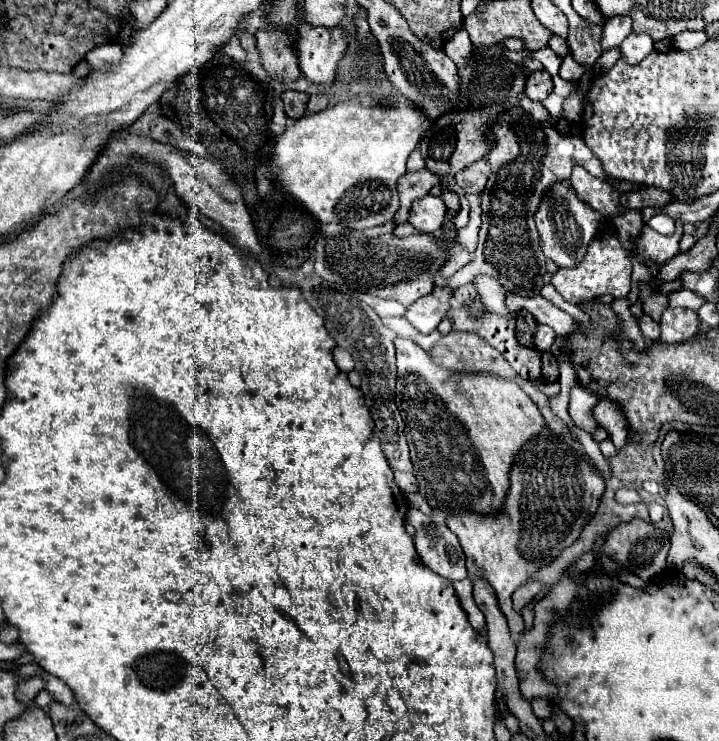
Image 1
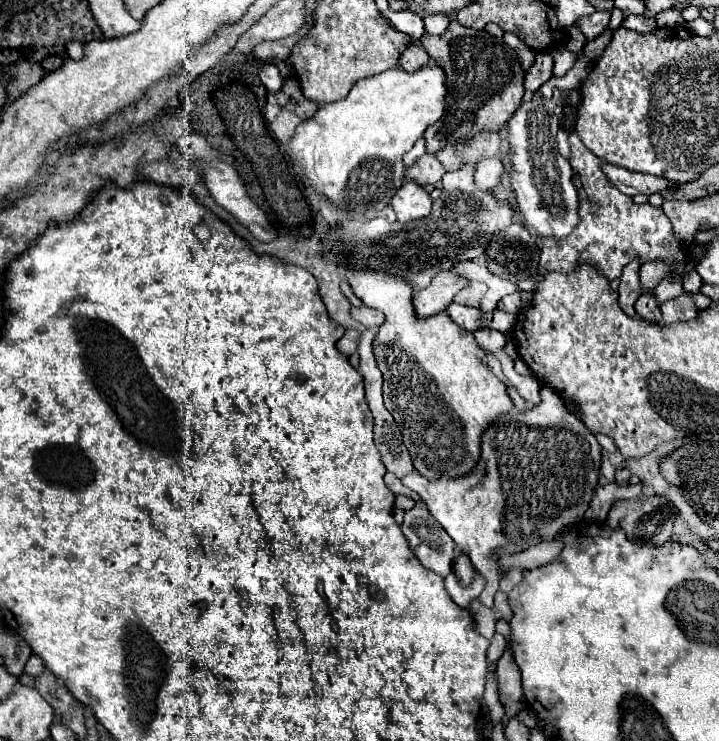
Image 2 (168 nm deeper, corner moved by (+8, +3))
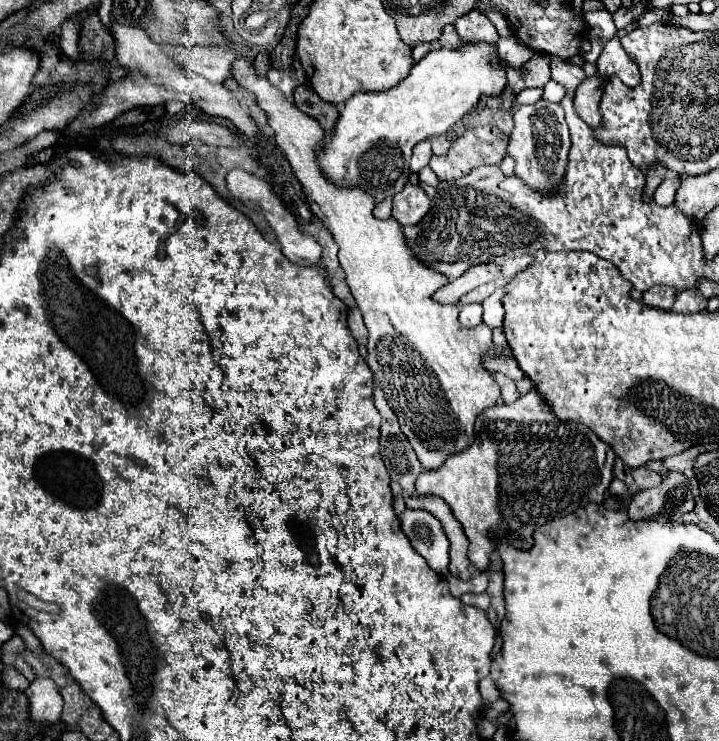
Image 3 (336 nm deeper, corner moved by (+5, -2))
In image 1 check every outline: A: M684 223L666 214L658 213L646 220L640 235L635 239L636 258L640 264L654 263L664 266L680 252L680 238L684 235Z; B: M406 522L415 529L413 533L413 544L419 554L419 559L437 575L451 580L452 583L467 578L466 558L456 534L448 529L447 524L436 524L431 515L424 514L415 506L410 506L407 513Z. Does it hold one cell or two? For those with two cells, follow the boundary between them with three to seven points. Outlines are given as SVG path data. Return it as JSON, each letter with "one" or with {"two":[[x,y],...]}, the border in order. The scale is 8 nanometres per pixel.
{"A":{"two":[[675,221],[674,230],[671,234],[662,234],[646,225]]},"B":"one"}

